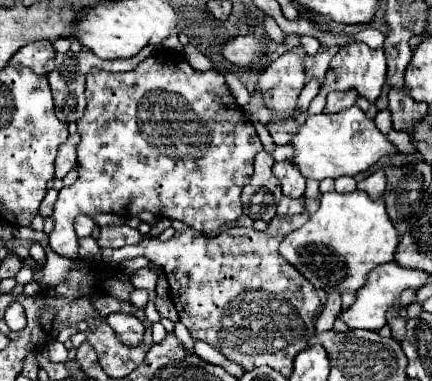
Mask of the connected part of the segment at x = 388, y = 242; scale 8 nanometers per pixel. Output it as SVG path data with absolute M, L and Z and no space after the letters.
M362 191L324 193L320 207L296 231L290 231L280 243L280 255L296 267L316 289L326 293L358 293L366 275L382 263L394 259L398 233L388 219L384 199L372 201Z

